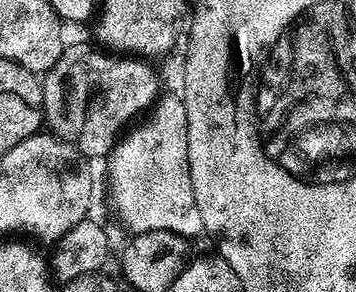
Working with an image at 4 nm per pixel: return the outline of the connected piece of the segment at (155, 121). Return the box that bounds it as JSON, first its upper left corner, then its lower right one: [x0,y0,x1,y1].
[107,93,205,237]

